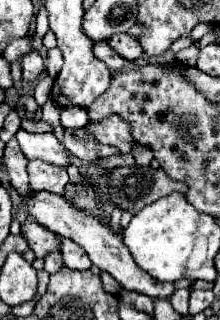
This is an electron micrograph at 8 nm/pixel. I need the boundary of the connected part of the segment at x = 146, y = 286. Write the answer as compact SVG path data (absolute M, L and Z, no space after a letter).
M33 192L31 200L27 200L29 212L31 216L43 224L45 228L49 228L51 232L55 232L61 238L69 238L75 244L79 244L85 254L89 256L89 260L99 268L109 272L125 290L133 290L133 292L141 292L147 294L151 298L171 298L171 294L175 292L175 286L171 282L159 282L151 276L147 276L147 272L143 272L135 260L131 260L131 254L127 252L127 246L121 242L121 238L111 232L111 228L107 224L103 224L99 218L83 212L81 208L75 208L75 204L71 204L67 198L63 196L55 196L51 192Z

